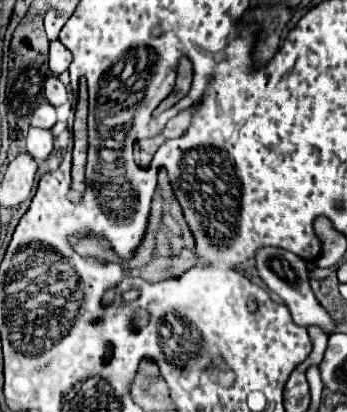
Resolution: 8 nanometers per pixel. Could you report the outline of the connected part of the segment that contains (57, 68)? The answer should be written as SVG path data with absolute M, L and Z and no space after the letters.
M53 40L51 42L51 52L49 52L49 68L51 68L51 72L53 74L65 72L69 68L71 60L73 60L73 54L67 48L63 48L63 44L59 40Z

